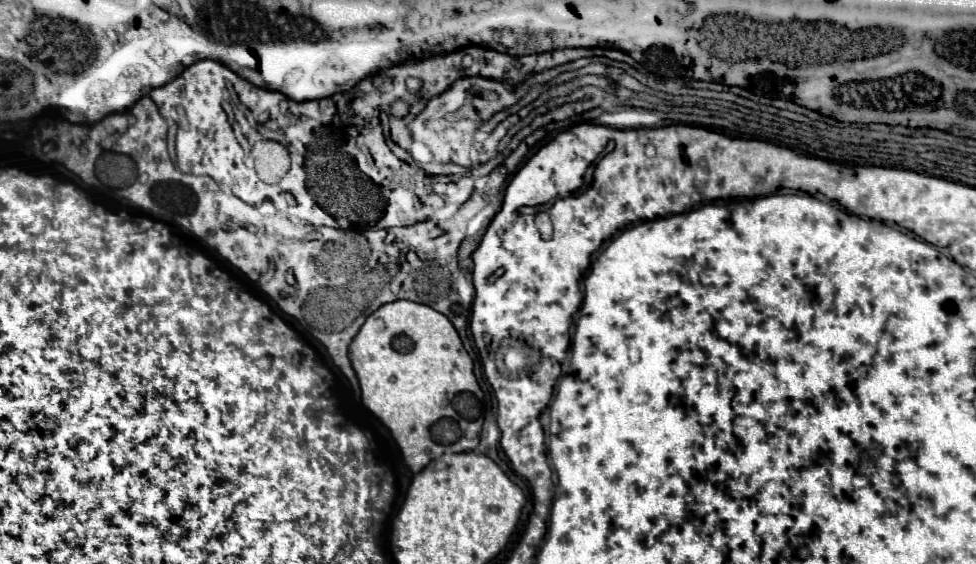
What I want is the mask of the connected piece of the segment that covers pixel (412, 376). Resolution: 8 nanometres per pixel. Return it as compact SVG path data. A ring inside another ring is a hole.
M411 300L383 304L365 320L353 338L349 358L361 384L363 404L391 430L411 472L421 472L447 448L451 448L451 452L467 452L478 446L482 417L473 421L460 418L461 437L451 446L431 440L431 426L443 418L441 408L447 406L455 394L473 392L483 396L473 372L473 360L463 348L457 330L441 312Z

